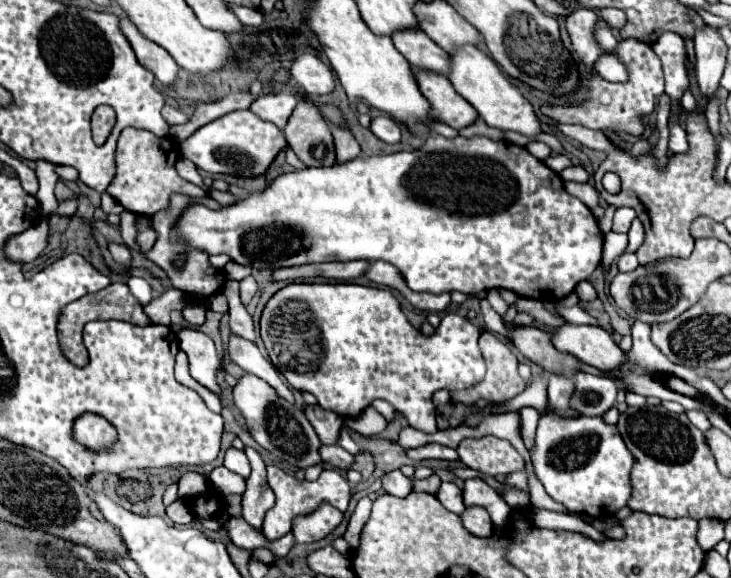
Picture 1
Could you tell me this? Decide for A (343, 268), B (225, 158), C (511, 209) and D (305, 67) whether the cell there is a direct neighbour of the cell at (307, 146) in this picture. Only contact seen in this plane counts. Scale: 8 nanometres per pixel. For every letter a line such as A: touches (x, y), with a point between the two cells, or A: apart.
A: apart
B: touches (284, 136)
C: touches (321, 166)
D: touches (308, 95)

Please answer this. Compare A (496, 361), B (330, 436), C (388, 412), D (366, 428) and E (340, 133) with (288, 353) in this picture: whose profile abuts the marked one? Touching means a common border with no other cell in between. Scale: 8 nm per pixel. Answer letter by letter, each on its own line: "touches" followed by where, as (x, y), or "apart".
A: touches (485, 365)
B: touches (330, 410)
C: touches (385, 401)
D: touches (359, 412)
E: apart

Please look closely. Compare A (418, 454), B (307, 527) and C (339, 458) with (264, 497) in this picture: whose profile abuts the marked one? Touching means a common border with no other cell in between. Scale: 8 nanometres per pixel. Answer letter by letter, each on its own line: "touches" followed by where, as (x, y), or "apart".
A: apart
B: apart
C: apart

